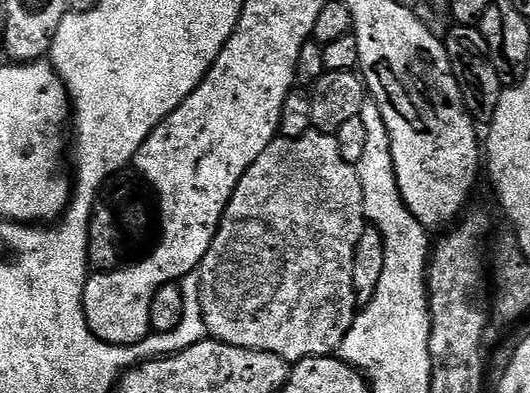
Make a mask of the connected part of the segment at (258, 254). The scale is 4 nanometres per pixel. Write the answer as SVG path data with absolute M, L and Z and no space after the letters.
M310 131L294 140L280 135L267 149L245 170L245 174L237 182L231 200L222 218L219 229L205 254L203 263L197 272L199 301L203 306L203 317L207 322L207 331L212 337L229 346L248 348L258 352L268 352L288 362L298 362L310 356L330 356L338 353L345 334L353 326L357 315L357 301L353 286L353 254L357 254L357 242L361 242L363 229L368 227L367 217L363 215L363 195L356 165L345 162L341 158L341 146L338 135L326 132Z

